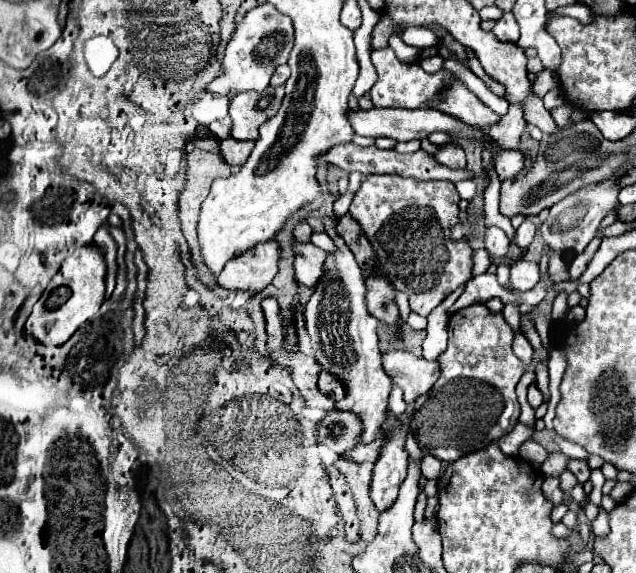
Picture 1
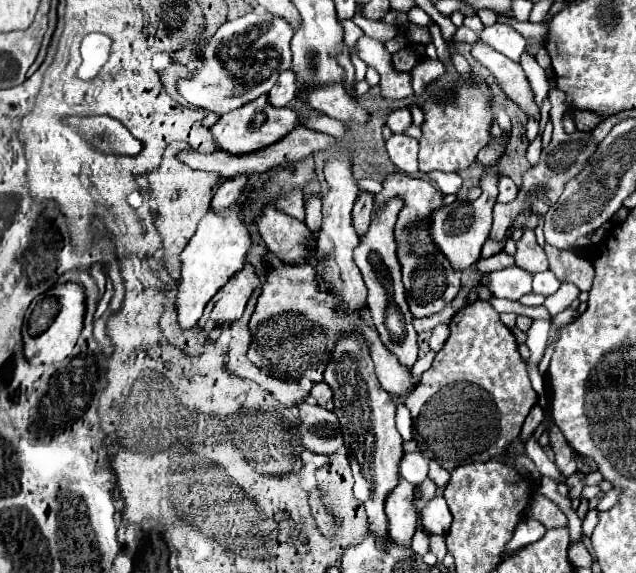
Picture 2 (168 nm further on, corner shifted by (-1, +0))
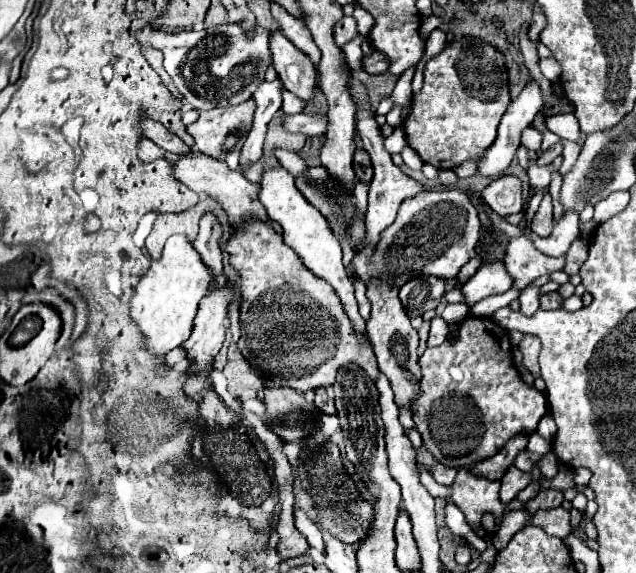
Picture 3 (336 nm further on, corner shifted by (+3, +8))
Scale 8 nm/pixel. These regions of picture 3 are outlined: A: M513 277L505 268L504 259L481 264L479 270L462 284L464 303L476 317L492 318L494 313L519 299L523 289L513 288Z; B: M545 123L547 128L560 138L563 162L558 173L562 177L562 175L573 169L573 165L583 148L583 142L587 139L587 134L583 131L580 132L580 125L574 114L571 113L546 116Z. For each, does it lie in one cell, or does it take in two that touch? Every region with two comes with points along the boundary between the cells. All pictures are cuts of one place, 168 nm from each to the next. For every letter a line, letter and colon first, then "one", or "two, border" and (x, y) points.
A: two, border (511, 288), (501, 293), (486, 296), (476, 301), (470, 308)
B: two, border (580, 132), (577, 140), (572, 141), (560, 138)

